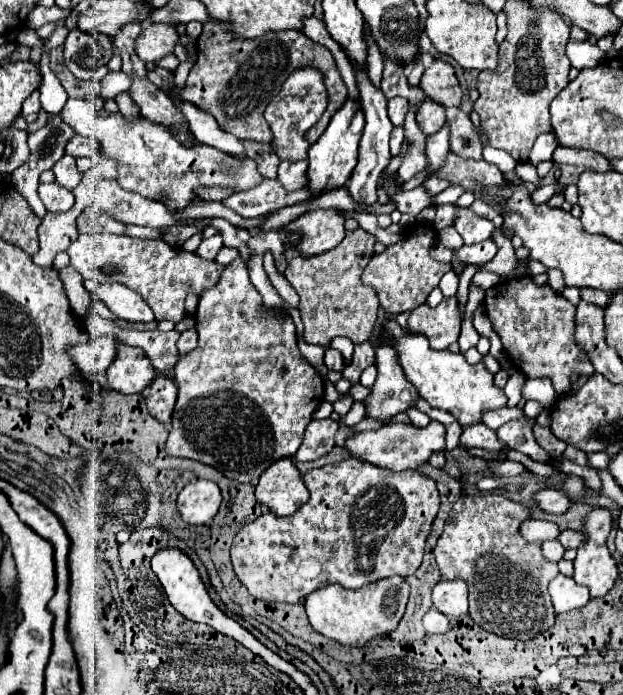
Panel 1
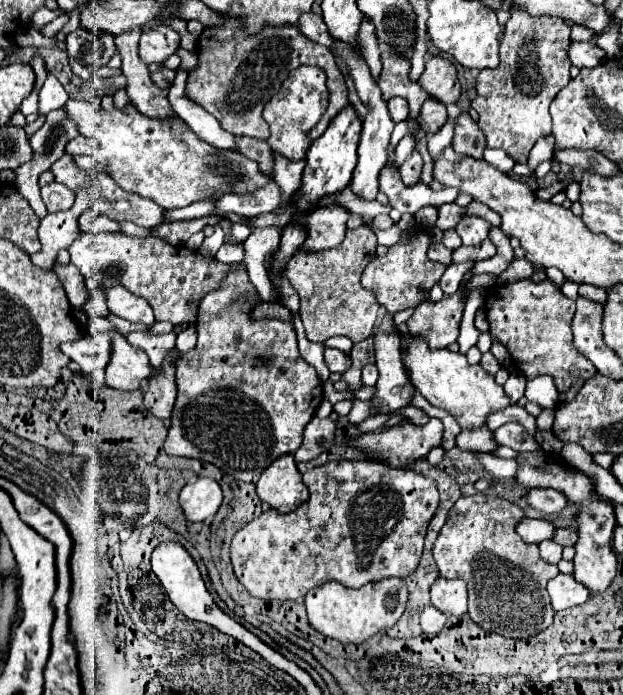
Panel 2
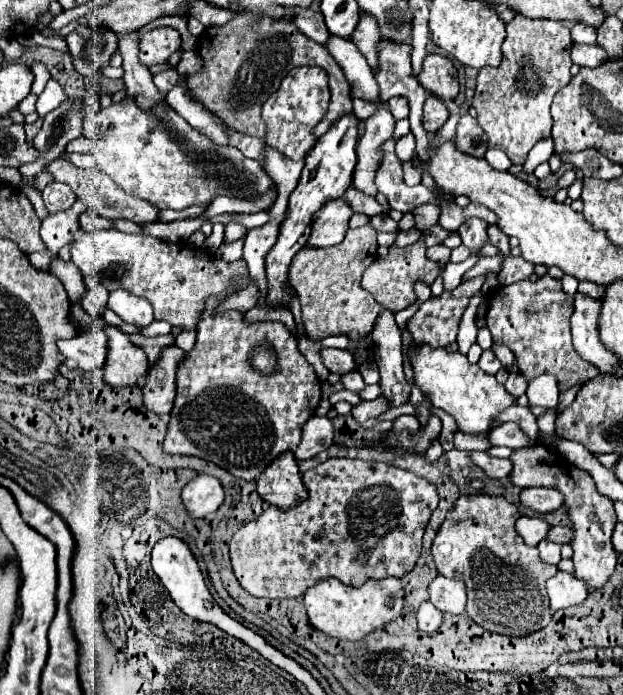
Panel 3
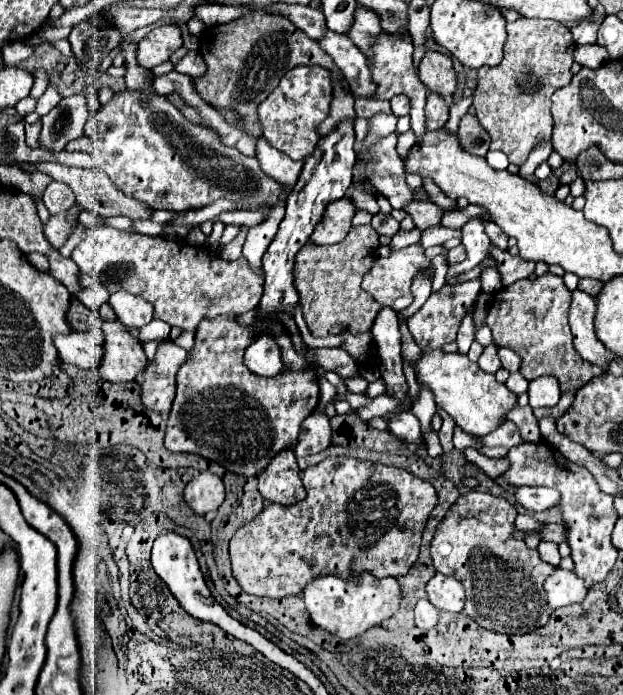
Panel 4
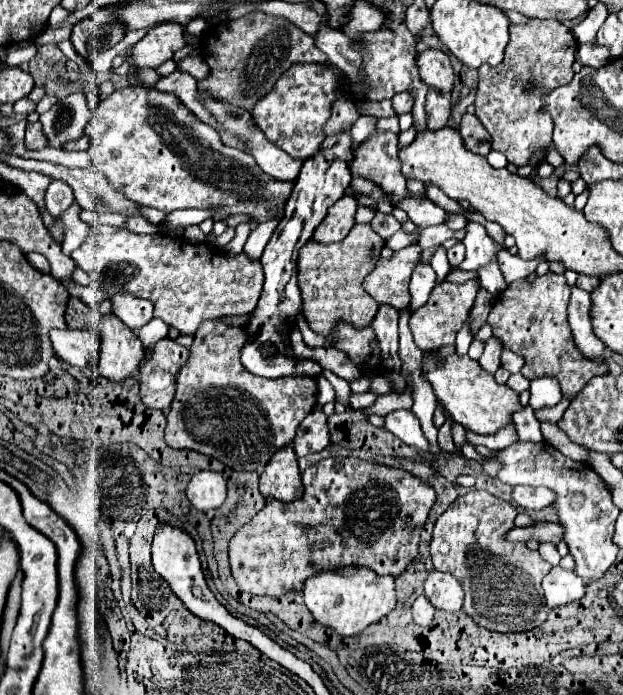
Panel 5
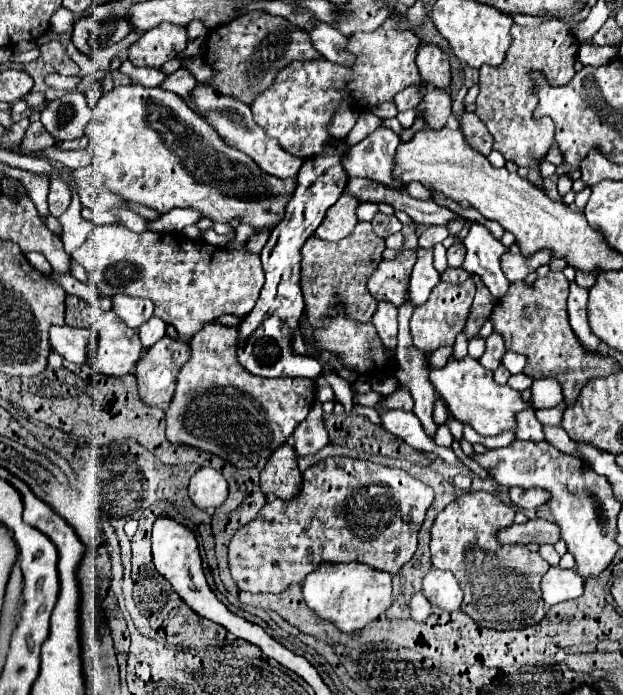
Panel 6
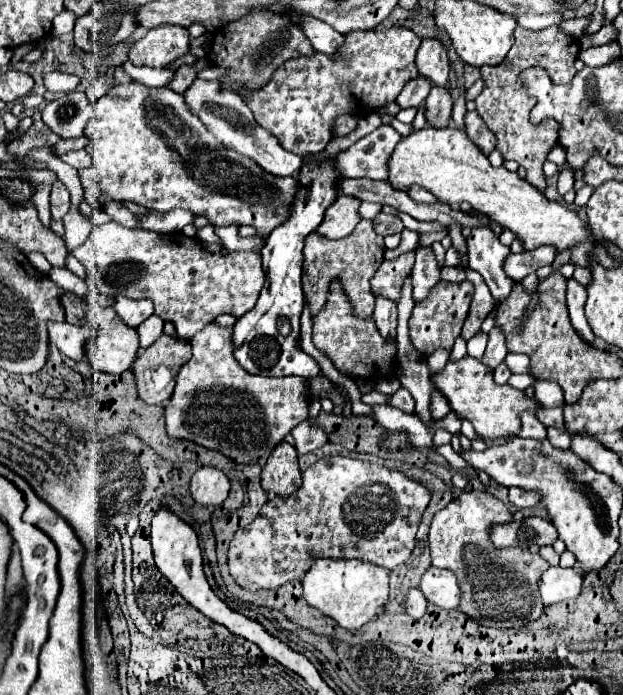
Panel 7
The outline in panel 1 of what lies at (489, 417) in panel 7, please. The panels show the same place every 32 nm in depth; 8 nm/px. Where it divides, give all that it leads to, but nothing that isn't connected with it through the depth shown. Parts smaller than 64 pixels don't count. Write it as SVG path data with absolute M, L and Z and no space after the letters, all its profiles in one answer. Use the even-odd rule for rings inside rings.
M394 318L388 320L384 336L392 336L396 340L396 350L400 364L408 382L414 384L418 394L432 406L450 412L462 428L482 424L482 416L488 410L498 410L508 404L508 398L502 388L494 384L494 376L484 368L482 362L470 366L462 354L452 354L450 350L432 350L428 348L428 340L420 334L404 332Z

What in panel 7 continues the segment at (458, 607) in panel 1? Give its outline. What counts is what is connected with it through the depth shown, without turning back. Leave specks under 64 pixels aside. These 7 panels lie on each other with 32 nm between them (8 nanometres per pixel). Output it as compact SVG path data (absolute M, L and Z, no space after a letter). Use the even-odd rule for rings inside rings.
M430 566L420 580L420 590L430 604L436 604L446 610L452 610L458 606L460 590L452 570Z

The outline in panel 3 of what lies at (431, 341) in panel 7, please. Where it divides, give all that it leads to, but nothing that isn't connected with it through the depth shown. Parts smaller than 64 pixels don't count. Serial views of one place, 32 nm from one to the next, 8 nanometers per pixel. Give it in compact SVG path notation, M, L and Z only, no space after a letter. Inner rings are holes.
M478 276L478 278L472 278L472 280L466 280L462 282L458 288L454 290L444 290L440 296L430 296L420 308L418 312L408 320L408 330L414 338L416 344L428 344L430 348L444 348L452 342L456 342L456 334L458 334L458 324L460 324L460 318L470 302L470 298L480 292L484 284L484 276Z

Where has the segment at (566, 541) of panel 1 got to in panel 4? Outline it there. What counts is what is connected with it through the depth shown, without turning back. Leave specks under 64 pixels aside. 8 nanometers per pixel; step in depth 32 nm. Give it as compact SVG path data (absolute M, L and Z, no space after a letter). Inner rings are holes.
M544 524L544 528L540 530L540 538L548 540L548 542L560 544L560 542L564 542L564 536L566 536L566 532L564 532L562 524Z

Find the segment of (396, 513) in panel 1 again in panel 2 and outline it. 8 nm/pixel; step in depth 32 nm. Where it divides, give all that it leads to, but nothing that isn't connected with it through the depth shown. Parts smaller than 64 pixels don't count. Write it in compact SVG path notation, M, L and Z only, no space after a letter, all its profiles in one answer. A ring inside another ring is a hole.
M330 460L304 472L304 484L310 490L306 504L288 514L268 508L260 518L240 528L230 544L234 574L240 584L256 598L298 600L310 588L328 580L338 580L348 588L360 588L372 580L390 576L408 576L422 556L424 534L432 514L438 508L438 490L430 478L412 470L390 468L374 460Z

